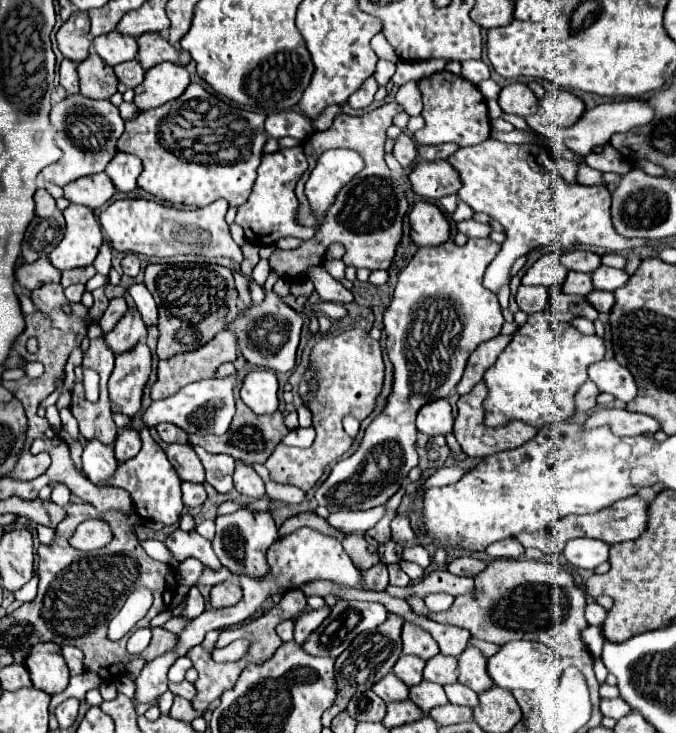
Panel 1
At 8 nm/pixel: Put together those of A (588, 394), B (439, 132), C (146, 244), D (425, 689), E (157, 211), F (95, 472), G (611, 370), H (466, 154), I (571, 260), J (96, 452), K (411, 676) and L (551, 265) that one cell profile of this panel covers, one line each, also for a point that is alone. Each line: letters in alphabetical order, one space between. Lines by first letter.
A
B
C E
D
F J
G
H
I
K
L

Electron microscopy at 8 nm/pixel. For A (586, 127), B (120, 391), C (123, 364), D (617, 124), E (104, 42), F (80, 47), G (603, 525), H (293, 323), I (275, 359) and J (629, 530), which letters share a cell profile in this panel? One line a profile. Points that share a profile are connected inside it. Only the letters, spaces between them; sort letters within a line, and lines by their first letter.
A D
B C
E
F
G J
H I

